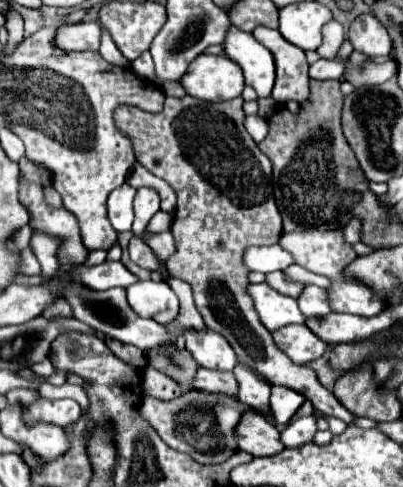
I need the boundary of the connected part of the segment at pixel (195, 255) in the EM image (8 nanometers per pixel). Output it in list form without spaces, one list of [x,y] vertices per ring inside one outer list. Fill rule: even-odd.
[[[166,97],[166,105],[160,113],[144,113],[134,107],[120,107],[116,111],[116,125],[120,131],[126,131],[128,137],[132,137],[134,153],[138,163],[142,163],[152,175],[164,179],[178,195],[176,215],[174,223],[170,227],[170,233],[174,237],[176,251],[168,259],[166,267],[168,273],[180,281],[186,281],[192,287],[194,303],[204,319],[204,323],[224,335],[230,345],[234,347],[238,359],[252,369],[256,369],[270,385],[284,385],[298,393],[302,393],[306,399],[312,401],[312,405],[326,417],[338,417],[346,423],[352,423],[356,417],[354,413],[346,411],[342,403],[334,397],[332,391],[320,385],[316,373],[302,365],[290,363],[288,355],[282,355],[282,351],[276,351],[276,343],[272,339],[272,333],[262,327],[262,321],[258,319],[258,313],[254,311],[254,301],[250,295],[246,295],[246,287],[250,285],[248,273],[250,269],[244,265],[244,251],[248,247],[260,247],[260,245],[274,245],[278,243],[278,235],[282,231],[282,219],[274,201],[272,193],[272,163],[270,159],[258,149],[254,139],[250,139],[244,119],[246,113],[242,109],[244,99],[236,97],[232,101],[222,103],[204,103],[194,97]]]

